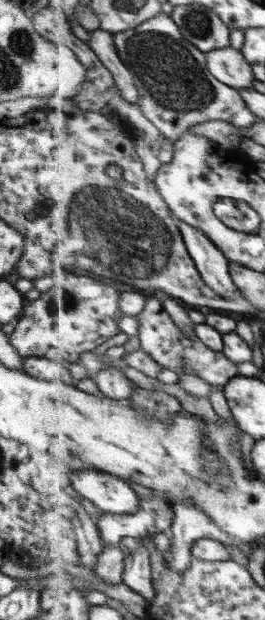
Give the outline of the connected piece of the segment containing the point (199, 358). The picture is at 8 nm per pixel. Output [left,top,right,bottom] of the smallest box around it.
[135,295,239,388]

